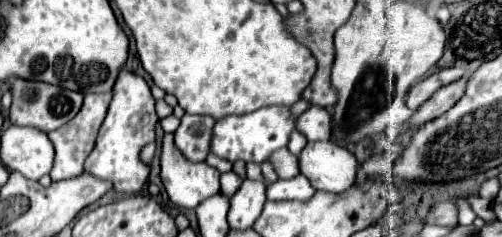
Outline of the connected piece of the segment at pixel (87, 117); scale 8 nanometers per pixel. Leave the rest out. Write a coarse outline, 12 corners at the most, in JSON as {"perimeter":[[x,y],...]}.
{"perimeter":[[112,93],[86,95],[72,121],[48,133],[52,181],[82,173]]}

